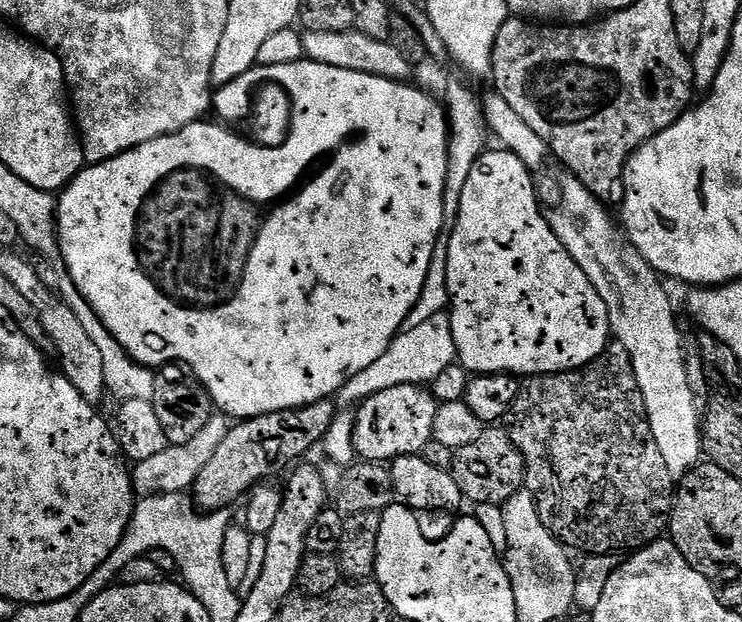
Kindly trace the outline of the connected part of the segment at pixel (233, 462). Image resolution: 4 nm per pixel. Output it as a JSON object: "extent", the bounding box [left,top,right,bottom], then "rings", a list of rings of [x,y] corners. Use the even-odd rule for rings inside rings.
{"extent":[194,399,337,512],"rings":[[[326,399],[319,400],[317,404],[287,408],[233,423],[226,438],[222,438],[222,446],[218,446],[202,474],[198,474],[194,485],[195,507],[204,512],[219,512],[231,509],[235,500],[243,501],[257,484],[272,478],[275,472],[283,473],[289,466],[307,457],[304,455],[323,441],[337,411],[337,405]]]}

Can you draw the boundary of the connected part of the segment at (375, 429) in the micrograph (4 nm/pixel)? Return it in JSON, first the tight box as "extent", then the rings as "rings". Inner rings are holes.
{"extent":[354,384,438,462],"rings":[[[418,384],[390,386],[355,409],[354,446],[356,455],[364,462],[391,462],[399,456],[423,453],[426,442],[432,440],[434,414],[438,405],[427,387]]]}

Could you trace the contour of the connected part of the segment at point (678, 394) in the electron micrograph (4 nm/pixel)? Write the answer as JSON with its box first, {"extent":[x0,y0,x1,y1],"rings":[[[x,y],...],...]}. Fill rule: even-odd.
{"extent":[547,174,702,478],"rings":[[[568,174],[565,177],[560,184],[561,204],[547,209],[548,224],[562,246],[566,246],[570,258],[574,258],[578,266],[582,266],[582,274],[590,278],[602,302],[606,302],[615,343],[626,346],[626,354],[630,354],[634,378],[638,378],[638,390],[642,390],[642,398],[646,402],[650,430],[654,430],[654,442],[658,442],[658,450],[662,450],[662,459],[672,477],[682,478],[702,460],[702,414],[694,406],[694,394],[690,394],[690,386],[686,382],[684,337],[682,328],[676,325],[672,300],[668,297],[667,290],[660,285],[662,280],[658,273],[645,260],[641,260],[635,248],[626,242],[621,225],[608,213],[611,211],[605,204],[597,196],[590,194],[588,187],[576,176]]]}

